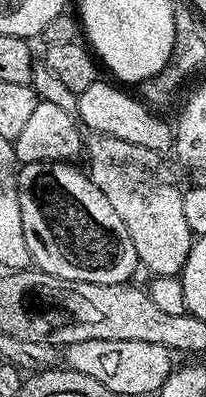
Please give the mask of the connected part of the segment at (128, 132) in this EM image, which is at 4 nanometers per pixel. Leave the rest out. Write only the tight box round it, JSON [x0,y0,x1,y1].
[77,78,174,154]

